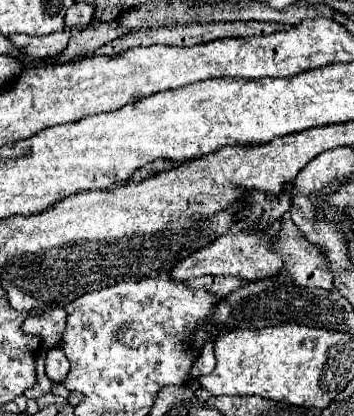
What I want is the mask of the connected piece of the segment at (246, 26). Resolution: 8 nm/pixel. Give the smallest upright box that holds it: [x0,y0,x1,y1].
[86,21,290,57]

